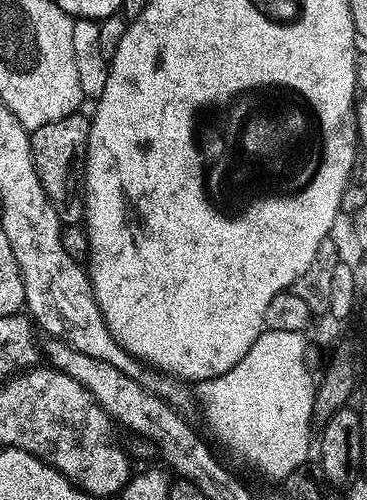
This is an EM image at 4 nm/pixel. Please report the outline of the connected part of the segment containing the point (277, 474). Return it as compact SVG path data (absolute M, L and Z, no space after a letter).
M266 329L251 344L247 356L235 364L223 376L210 378L196 387L195 394L199 406L205 409L205 422L213 429L213 434L234 454L249 466L254 466L269 478L284 480L295 468L310 461L309 426L314 425L313 405L315 404L315 378L309 375L309 346L305 334L299 332L279 332Z

